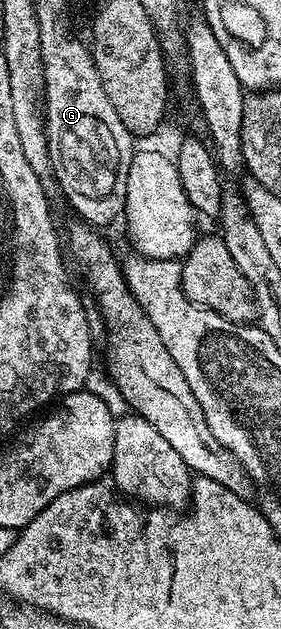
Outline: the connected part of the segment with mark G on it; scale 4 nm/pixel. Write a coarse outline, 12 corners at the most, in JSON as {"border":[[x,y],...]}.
{"border":[[78,37],[40,43],[44,151],[79,220],[126,210],[135,136]]}

